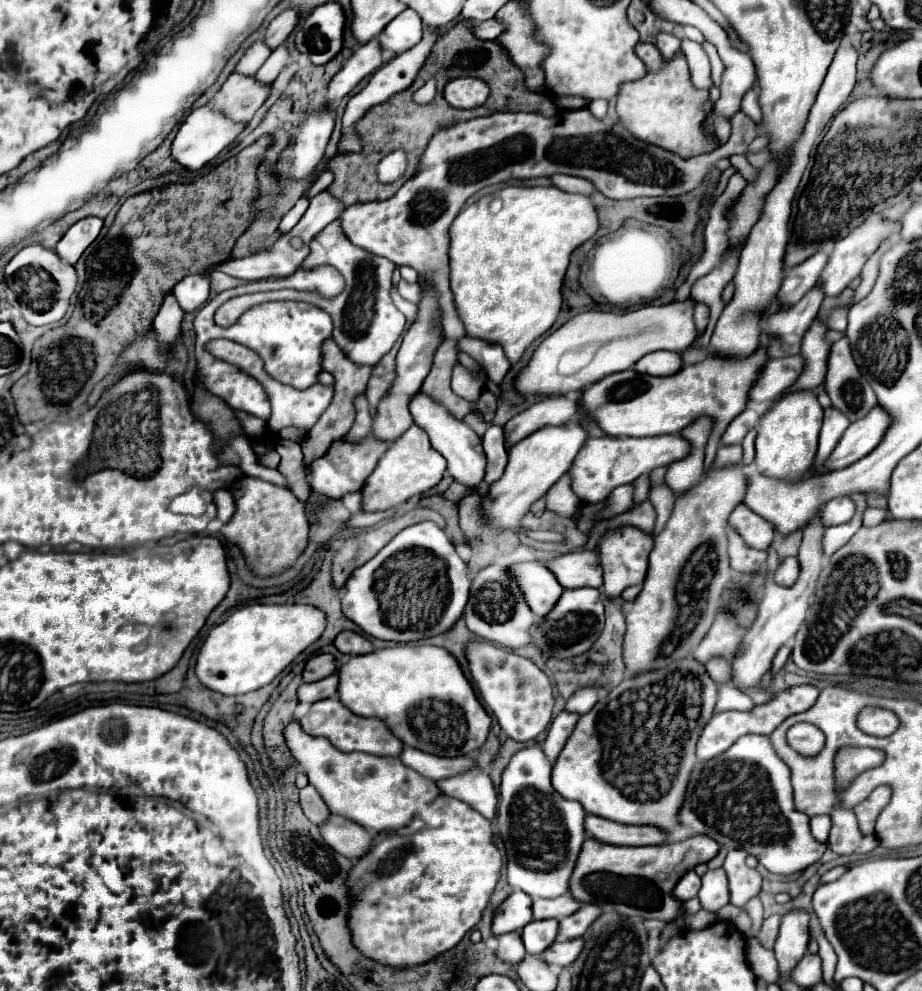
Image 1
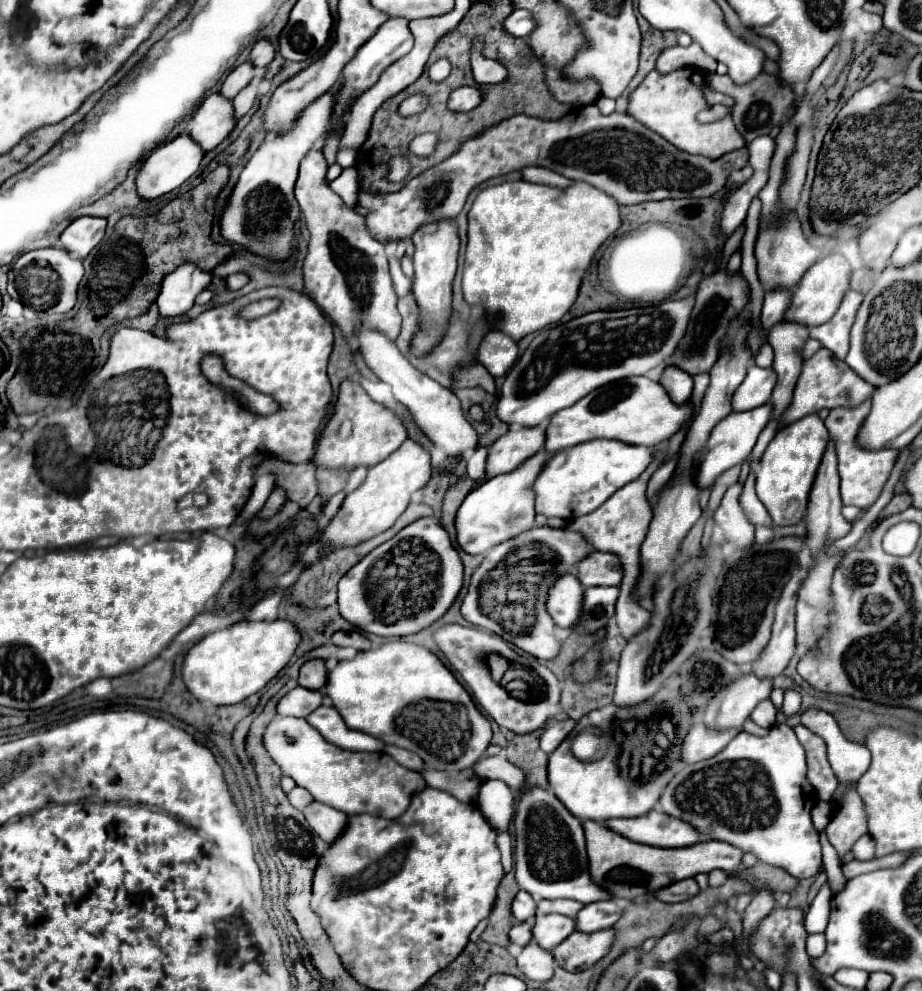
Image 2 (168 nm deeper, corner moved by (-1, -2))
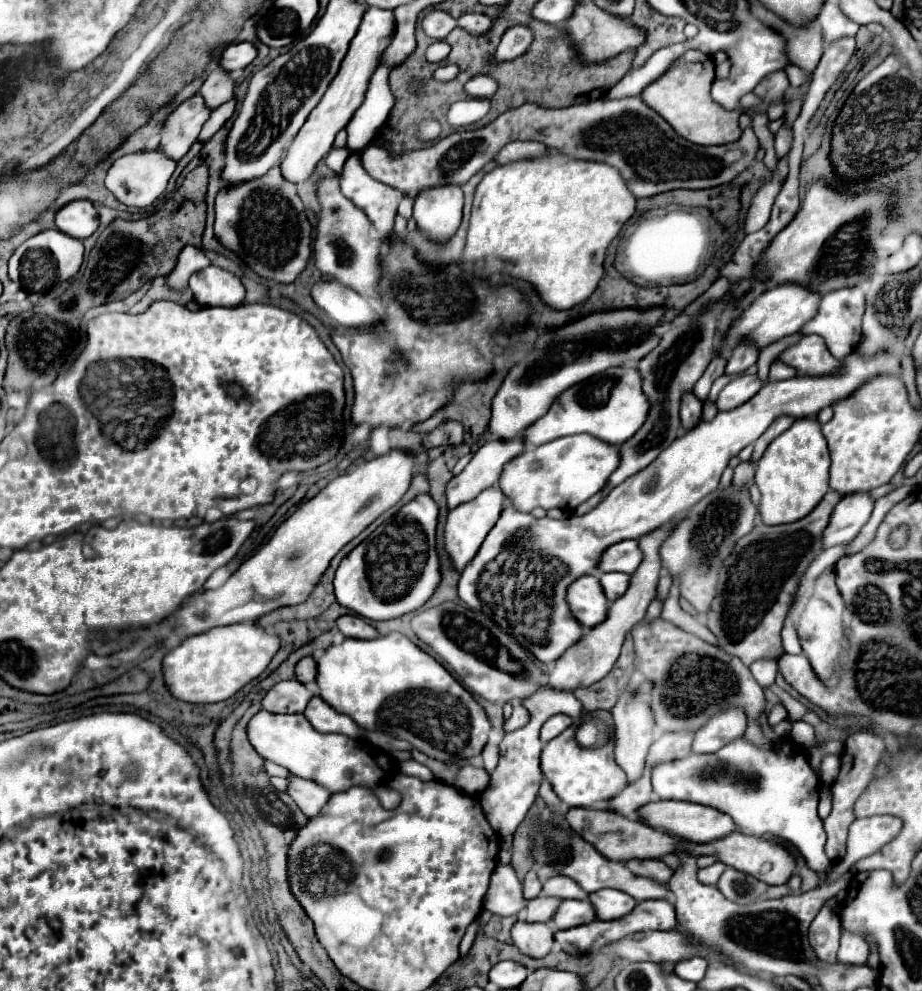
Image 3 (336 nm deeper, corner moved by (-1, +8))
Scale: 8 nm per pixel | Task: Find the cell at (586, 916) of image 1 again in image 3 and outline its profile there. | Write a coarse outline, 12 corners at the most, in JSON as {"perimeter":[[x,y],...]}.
{"perimeter":[[599,889],[587,901],[597,919],[619,919],[637,905],[617,889]]}

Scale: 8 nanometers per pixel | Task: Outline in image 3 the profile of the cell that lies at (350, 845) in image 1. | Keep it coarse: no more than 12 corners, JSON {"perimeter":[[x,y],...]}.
{"perimeter":[[289,775],[287,795],[309,817],[317,817],[331,793]]}

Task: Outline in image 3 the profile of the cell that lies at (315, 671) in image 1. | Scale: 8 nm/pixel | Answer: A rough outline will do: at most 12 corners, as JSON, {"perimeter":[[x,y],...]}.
{"perimeter":[[313,657],[297,663],[295,675],[301,683],[311,683],[317,677]]}

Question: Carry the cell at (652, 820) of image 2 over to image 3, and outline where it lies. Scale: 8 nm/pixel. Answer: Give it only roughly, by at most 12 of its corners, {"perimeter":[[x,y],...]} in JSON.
{"perimeter":[[683,801],[637,809],[645,825],[709,843],[735,831],[725,813]]}

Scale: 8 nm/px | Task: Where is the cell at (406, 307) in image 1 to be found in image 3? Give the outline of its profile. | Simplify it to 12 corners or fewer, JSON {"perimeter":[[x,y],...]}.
{"perimeter":[[359,155],[341,171],[341,193],[389,239],[399,193],[367,177]]}

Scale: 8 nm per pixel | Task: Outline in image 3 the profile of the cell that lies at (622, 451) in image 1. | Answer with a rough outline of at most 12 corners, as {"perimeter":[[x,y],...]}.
{"perimeter":[[587,433],[507,463],[499,487],[523,513],[575,511],[619,467]]}

